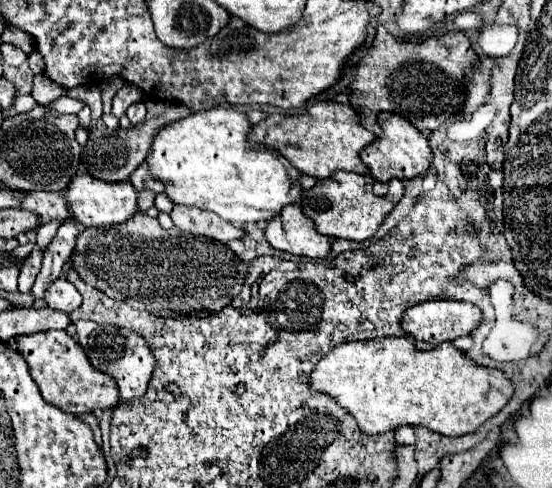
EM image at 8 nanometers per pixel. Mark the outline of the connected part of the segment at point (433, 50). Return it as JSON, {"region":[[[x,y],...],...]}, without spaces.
{"region":[[[377,27],[377,37],[367,57],[357,67],[357,81],[351,83],[351,107],[361,115],[361,125],[379,137],[377,113],[397,113],[419,131],[431,133],[461,113],[467,101],[467,69],[477,69],[479,55],[461,31],[445,33],[439,39],[421,43],[399,41],[385,27]]]}

